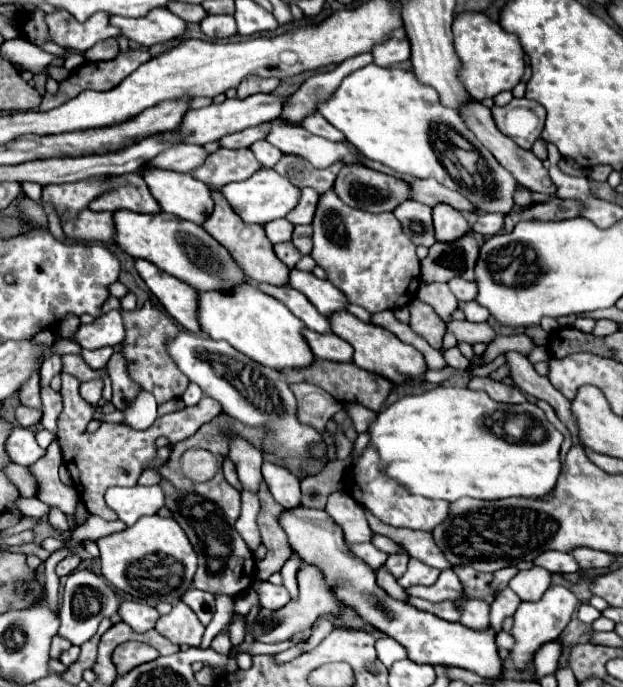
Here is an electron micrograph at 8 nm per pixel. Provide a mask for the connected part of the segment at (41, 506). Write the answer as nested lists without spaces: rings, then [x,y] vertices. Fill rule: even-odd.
[[[18,499],[18,509],[22,511],[22,515],[30,517],[44,517],[50,513],[50,507],[40,499]]]

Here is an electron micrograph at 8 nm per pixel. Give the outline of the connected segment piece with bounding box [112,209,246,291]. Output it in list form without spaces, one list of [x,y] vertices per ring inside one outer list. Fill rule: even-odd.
[[[116,211],[114,213],[114,231],[116,231],[116,243],[124,253],[130,257],[140,257],[156,267],[164,269],[164,273],[174,275],[188,283],[190,287],[198,291],[210,291],[210,289],[226,289],[232,291],[236,285],[246,281],[244,273],[240,271],[238,263],[208,235],[200,225],[192,221],[184,221],[178,217],[172,217],[168,213],[156,213],[156,215],[144,215],[144,213],[132,213],[132,211]]]

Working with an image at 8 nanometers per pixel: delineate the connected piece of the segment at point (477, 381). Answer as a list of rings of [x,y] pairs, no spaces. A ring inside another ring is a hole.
[[[474,377],[474,379],[470,379],[468,387],[474,391],[484,389],[492,399],[502,401],[502,403],[524,403],[526,401],[526,397],[520,393],[518,387],[506,385],[502,381],[494,381],[490,377]]]

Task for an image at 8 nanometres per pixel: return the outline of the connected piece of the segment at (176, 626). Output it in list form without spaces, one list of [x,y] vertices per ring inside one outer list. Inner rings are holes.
[[[176,603],[168,615],[156,623],[156,631],[168,637],[176,645],[198,647],[202,643],[204,625],[196,619],[194,611],[186,603]]]

